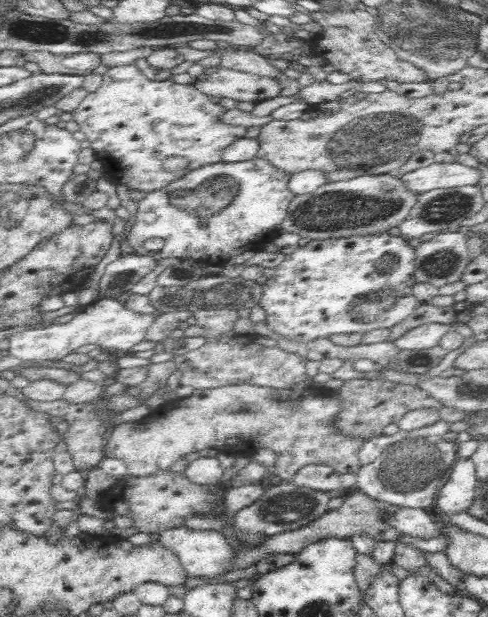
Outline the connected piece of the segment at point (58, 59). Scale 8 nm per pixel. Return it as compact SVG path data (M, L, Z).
M22 51L21 56L26 62L38 64L43 74L87 75L102 64L99 54L94 52L56 55L47 51Z

